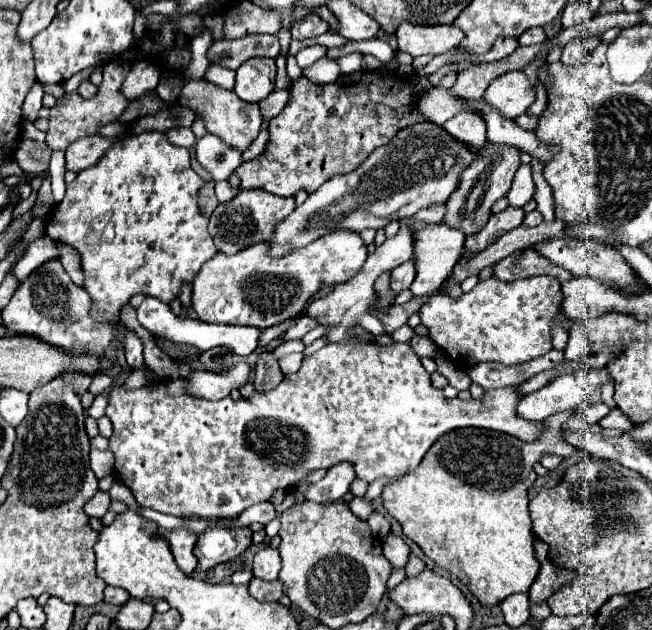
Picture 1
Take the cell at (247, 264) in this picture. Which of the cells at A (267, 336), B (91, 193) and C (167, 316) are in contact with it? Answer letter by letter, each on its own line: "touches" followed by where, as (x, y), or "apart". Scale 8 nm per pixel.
A: touches (284, 320)
B: touches (203, 265)
C: touches (230, 324)

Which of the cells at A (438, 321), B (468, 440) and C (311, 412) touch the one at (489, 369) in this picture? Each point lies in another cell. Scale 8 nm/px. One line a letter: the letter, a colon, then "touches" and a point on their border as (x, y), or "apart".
A: touches (507, 364)
B: apart
C: touches (500, 387)

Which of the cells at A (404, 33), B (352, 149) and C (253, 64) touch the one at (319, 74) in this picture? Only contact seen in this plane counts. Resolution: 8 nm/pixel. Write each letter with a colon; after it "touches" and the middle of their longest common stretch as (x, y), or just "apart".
A: apart
B: touches (320, 84)
C: apart

